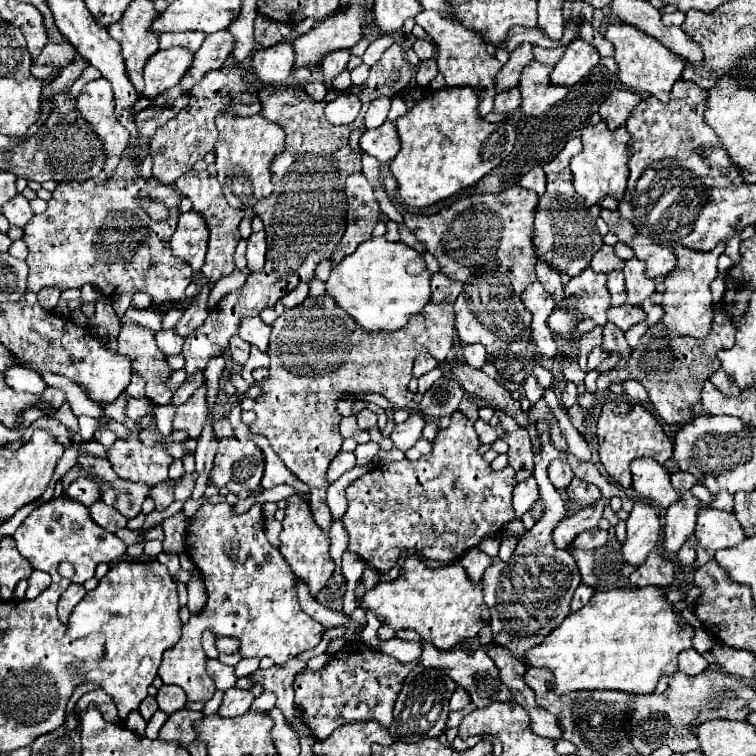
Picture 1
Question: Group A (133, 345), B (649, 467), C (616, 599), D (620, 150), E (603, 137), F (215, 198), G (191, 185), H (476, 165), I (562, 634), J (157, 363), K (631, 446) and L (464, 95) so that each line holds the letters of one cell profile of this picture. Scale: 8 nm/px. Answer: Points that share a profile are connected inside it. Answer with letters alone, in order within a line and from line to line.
A J
B
C I
D E
F G
H L
K

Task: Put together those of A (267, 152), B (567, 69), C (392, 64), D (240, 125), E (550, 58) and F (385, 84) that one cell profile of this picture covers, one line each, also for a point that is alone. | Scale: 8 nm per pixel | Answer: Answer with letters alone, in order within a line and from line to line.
A D
B
C F
E

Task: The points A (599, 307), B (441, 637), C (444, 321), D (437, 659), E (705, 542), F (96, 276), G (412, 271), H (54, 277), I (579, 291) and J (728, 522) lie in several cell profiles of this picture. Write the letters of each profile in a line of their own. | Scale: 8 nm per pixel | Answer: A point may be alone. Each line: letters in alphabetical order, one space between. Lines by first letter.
A I
B
C
D
E J
F H
G

